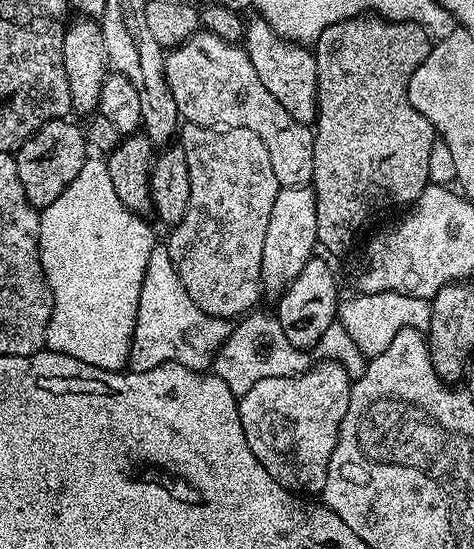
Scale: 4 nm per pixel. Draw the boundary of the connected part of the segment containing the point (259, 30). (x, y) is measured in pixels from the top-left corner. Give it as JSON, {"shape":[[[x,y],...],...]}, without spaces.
{"shape":[[[260,16],[248,19],[243,39],[243,49],[255,68],[255,76],[263,80],[263,88],[287,108],[296,120],[306,124],[317,121],[317,60],[312,49],[291,42],[272,30],[271,24]]]}

